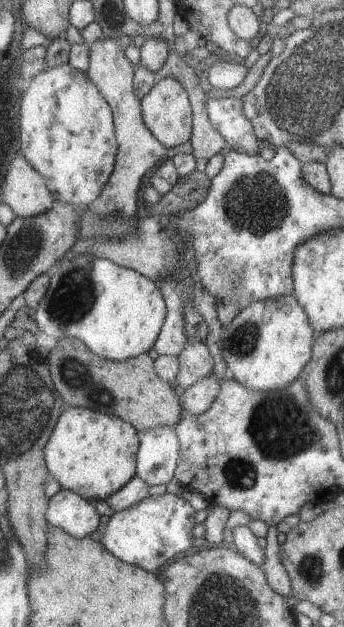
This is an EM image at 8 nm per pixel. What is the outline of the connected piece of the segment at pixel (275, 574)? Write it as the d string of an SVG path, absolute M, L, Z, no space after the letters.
M276 526L268 527L265 537L266 546L263 548L264 559L260 564L260 569L263 571L267 584L273 589L273 592L291 599L290 580L287 571L281 564L280 544L276 540L277 533Z

